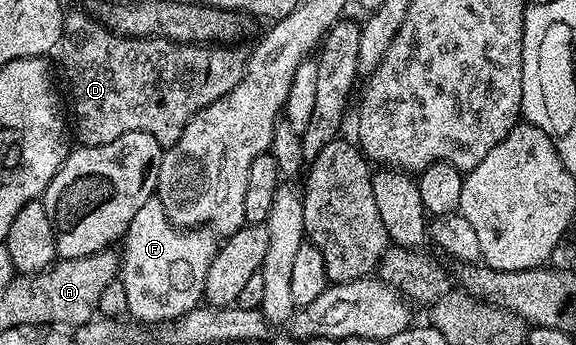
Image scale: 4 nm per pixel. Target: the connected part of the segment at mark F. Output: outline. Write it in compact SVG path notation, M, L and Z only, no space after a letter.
M156 199L143 203L143 207L139 207L139 212L135 214L135 219L131 219L129 230L123 238L125 250L120 250L119 253L119 279L127 291L128 316L145 325L160 327L165 322L179 319L198 308L205 296L207 267L211 267L211 259L215 259L218 244L218 238L212 229L183 229L172 225Z

